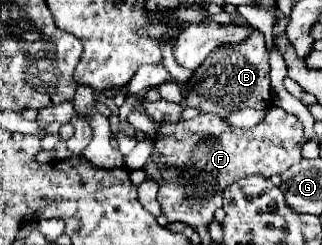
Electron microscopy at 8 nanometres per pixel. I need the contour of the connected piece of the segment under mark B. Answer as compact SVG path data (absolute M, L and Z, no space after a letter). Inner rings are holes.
M257 31L239 45L223 45L215 49L195 71L191 79L191 93L193 87L201 113L227 117L229 113L247 107L259 111L267 109L271 105L271 89L269 89L269 53L265 37Z

